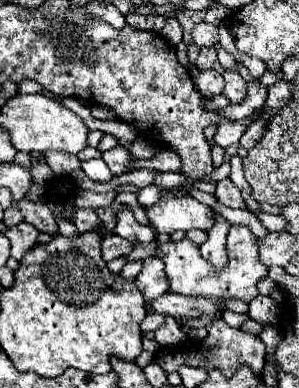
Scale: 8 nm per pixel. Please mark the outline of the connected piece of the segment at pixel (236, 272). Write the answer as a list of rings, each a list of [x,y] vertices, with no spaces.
[[[232,226],[228,232],[228,262],[222,270],[214,270],[214,266],[202,258],[200,246],[192,240],[184,238],[178,242],[159,243],[159,257],[165,264],[168,292],[192,298],[222,298],[222,300],[242,300],[250,302],[258,296],[258,280],[268,276],[268,268],[258,258],[258,238],[246,226]]]

